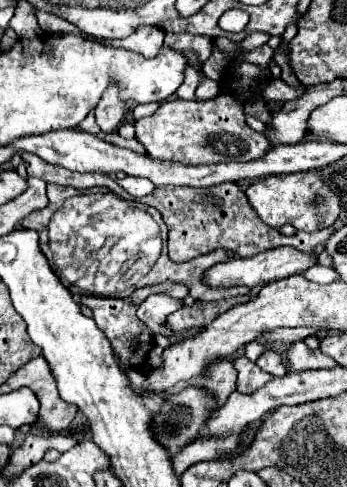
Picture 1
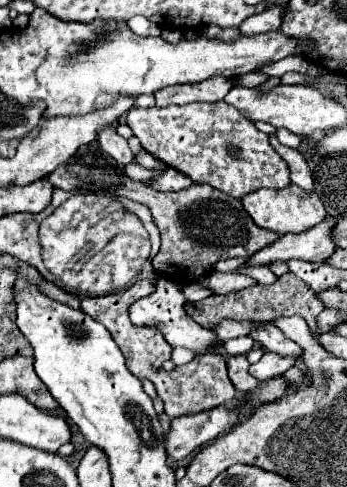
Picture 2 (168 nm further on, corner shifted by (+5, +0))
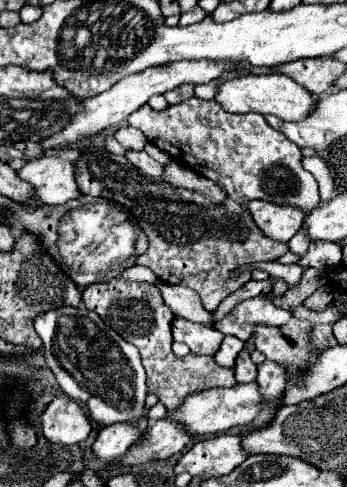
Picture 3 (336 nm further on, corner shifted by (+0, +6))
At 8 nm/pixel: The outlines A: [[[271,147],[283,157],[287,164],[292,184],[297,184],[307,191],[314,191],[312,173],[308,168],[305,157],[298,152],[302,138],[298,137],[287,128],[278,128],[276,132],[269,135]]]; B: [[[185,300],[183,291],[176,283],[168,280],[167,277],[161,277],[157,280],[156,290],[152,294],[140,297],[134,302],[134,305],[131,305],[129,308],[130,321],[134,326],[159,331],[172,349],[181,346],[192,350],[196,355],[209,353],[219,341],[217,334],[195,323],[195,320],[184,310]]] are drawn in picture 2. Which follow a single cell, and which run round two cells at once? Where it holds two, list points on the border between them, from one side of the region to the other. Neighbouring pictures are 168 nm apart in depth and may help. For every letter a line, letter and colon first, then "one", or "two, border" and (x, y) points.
A: two, border (275, 133), (274, 135), (281, 144), (297, 149)
B: one

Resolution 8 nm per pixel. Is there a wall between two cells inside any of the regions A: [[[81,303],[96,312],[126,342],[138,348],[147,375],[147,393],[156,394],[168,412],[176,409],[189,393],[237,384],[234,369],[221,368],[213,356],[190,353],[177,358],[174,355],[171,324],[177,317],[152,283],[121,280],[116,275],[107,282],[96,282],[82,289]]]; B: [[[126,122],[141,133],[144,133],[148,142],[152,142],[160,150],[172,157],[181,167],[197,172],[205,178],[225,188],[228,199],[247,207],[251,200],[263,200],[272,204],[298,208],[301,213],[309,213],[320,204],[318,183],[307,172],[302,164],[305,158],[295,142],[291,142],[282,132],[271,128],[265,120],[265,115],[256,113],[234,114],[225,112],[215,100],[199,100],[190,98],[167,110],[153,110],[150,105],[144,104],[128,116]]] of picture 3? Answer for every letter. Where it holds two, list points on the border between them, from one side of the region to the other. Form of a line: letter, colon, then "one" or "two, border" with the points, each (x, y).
A: one
B: one

